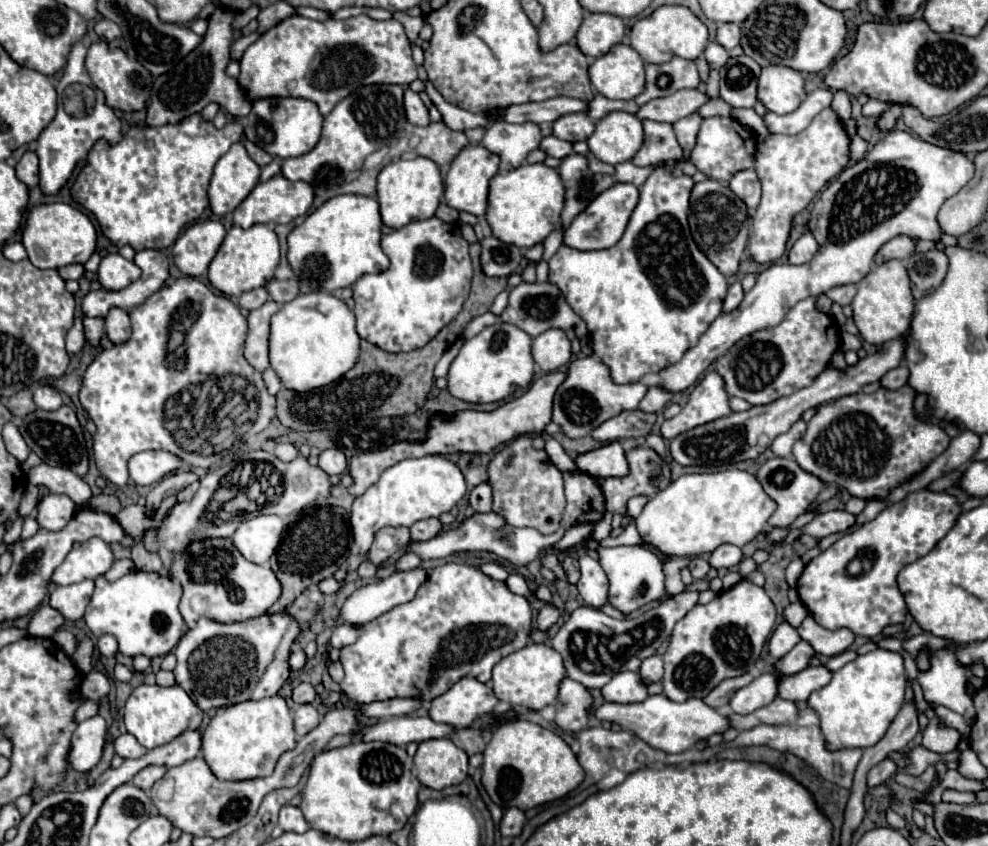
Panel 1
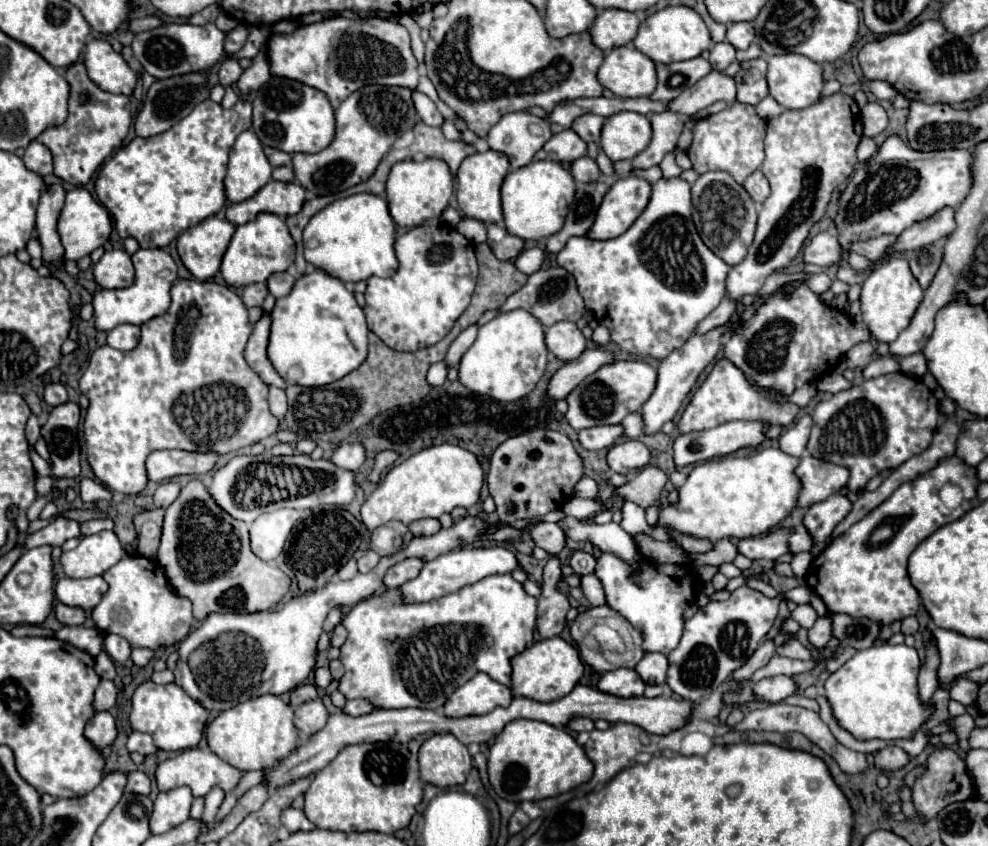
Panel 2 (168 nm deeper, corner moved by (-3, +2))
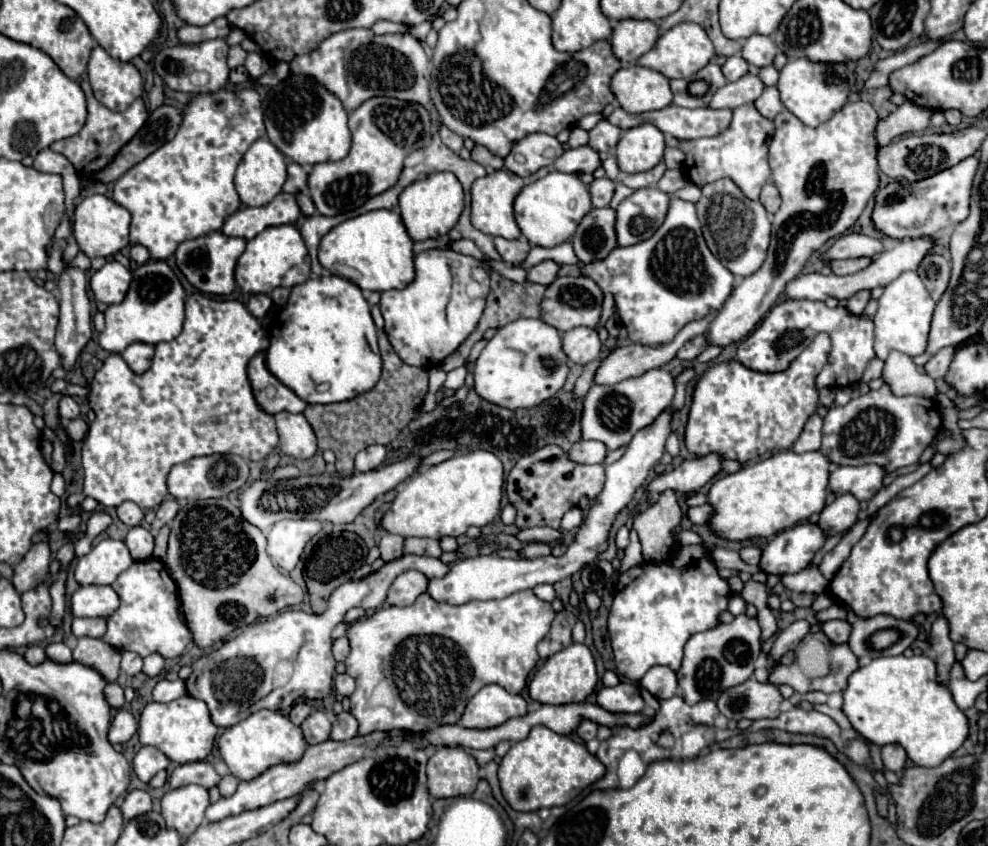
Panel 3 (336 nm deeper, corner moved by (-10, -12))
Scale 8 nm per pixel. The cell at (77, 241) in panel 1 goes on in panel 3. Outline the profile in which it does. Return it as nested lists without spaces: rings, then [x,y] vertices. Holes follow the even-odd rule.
[[[92,194],[80,200],[80,204],[74,210],[72,218],[72,232],[80,246],[80,250],[92,260],[92,258],[108,258],[122,248],[128,246],[128,226],[130,226],[130,212],[110,198],[102,194]]]

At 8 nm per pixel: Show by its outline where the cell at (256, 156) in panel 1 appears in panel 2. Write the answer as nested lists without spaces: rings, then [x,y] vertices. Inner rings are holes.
[[[265,148],[265,154],[267,154],[267,158],[269,158],[269,162],[271,162],[273,168],[291,164],[291,154],[287,154],[287,152],[283,152],[283,150],[277,150],[277,148]]]

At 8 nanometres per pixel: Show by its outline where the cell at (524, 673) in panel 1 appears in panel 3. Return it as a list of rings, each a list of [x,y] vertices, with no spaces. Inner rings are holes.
[[[570,644],[568,648],[556,652],[550,656],[532,676],[528,684],[530,698],[540,704],[572,704],[572,702],[584,702],[596,688],[598,676],[592,652],[584,644]]]

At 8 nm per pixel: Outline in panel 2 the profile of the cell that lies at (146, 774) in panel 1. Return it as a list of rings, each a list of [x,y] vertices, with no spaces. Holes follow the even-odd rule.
[[[129,772],[125,792],[133,794],[149,794],[149,778],[145,772]]]

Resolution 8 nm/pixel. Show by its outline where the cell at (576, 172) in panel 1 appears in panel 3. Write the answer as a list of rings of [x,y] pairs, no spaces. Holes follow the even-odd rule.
[[[600,178],[600,180],[594,180],[590,184],[590,196],[592,196],[592,204],[596,208],[604,208],[610,204],[612,200],[612,194],[614,194],[614,182],[610,178]]]

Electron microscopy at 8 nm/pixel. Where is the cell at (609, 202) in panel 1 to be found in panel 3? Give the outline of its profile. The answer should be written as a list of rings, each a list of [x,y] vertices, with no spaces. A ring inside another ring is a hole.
[[[642,188],[616,208],[616,242],[632,246],[648,240],[666,218],[668,194],[658,188]]]

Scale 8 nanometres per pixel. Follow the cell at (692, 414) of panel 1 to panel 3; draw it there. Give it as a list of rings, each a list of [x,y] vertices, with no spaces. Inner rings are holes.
[[[818,334],[812,344],[790,364],[788,370],[778,374],[762,374],[742,366],[738,360],[722,362],[712,366],[696,384],[692,408],[686,424],[686,448],[694,456],[704,456],[708,452],[718,452],[722,458],[728,460],[756,460],[774,450],[788,450],[800,436],[806,420],[812,416],[818,404],[818,390],[814,386],[814,378],[822,370],[830,352],[830,338],[828,334]]]

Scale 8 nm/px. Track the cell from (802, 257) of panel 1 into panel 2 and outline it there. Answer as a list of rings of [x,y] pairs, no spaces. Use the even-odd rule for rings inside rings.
[[[821,232],[805,246],[803,258],[809,264],[827,268],[843,258],[843,246],[839,244],[837,236],[829,234],[829,232]]]

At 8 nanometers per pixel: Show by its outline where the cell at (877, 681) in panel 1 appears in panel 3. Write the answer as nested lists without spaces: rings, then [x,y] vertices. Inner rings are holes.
[[[924,654],[880,656],[860,666],[852,674],[852,678],[848,678],[848,688],[844,690],[842,712],[848,716],[854,730],[866,742],[876,744],[876,746],[886,746],[888,742],[896,742],[898,746],[904,746],[908,758],[918,766],[938,766],[962,746],[968,734],[968,722],[966,722],[964,712],[954,704],[950,690],[936,682],[936,664],[932,658]]]

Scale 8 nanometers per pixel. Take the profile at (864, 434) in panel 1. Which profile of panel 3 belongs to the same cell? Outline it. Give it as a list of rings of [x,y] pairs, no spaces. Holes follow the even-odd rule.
[[[882,384],[878,390],[854,396],[846,406],[828,410],[820,452],[838,466],[876,464],[892,472],[916,464],[924,448],[938,434],[938,428],[942,428],[942,414],[936,400],[896,396],[888,384]]]

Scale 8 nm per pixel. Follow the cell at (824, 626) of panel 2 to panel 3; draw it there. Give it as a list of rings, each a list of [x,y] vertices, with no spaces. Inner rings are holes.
[[[828,620],[822,624],[822,632],[828,636],[830,642],[846,642],[850,636],[850,624],[846,620]]]

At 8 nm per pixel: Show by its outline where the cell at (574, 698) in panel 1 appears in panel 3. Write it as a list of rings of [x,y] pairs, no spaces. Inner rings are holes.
[[[582,722],[582,724],[578,726],[576,734],[578,734],[584,742],[590,742],[592,738],[596,738],[596,730],[598,730],[598,726],[596,726],[594,722]]]

